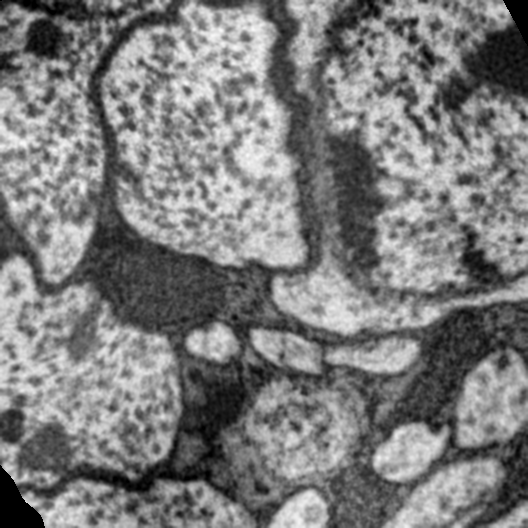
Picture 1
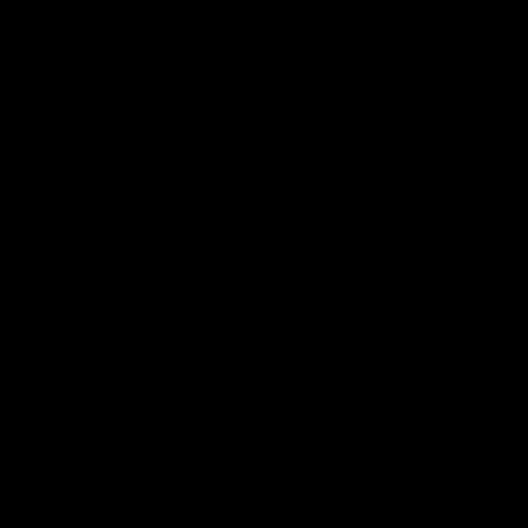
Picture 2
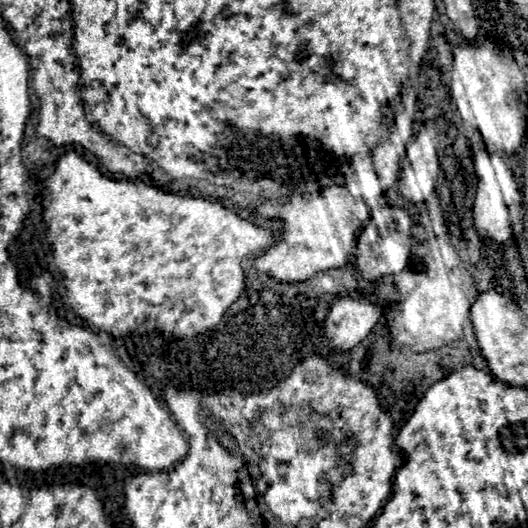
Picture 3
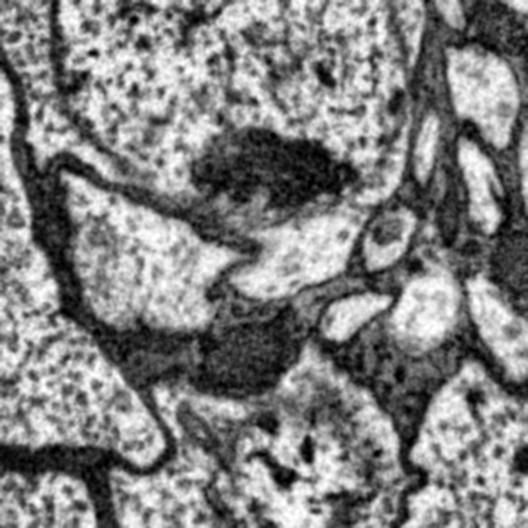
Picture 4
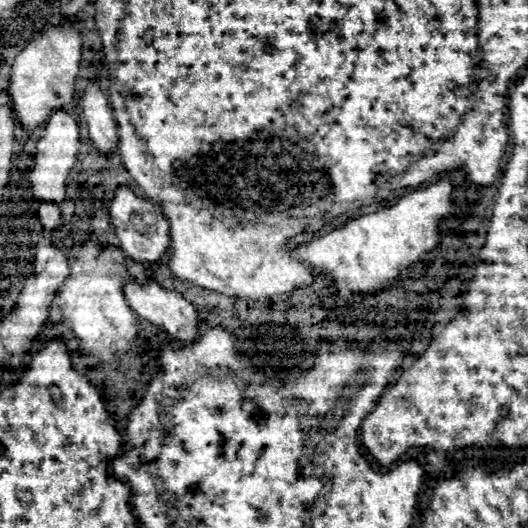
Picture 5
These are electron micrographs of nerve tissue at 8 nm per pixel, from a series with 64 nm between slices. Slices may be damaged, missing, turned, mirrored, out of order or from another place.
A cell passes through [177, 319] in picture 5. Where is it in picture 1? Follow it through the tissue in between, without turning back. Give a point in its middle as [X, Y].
[215, 341]

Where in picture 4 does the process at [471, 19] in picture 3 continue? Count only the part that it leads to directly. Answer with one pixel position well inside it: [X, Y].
[449, 5]

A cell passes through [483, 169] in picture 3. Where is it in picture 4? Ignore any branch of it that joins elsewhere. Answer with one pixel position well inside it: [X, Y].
[485, 192]

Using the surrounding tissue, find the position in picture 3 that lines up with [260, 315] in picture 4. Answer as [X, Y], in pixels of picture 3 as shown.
[273, 299]

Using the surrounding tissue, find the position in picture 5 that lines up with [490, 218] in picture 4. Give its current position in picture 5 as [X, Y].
[39, 208]

